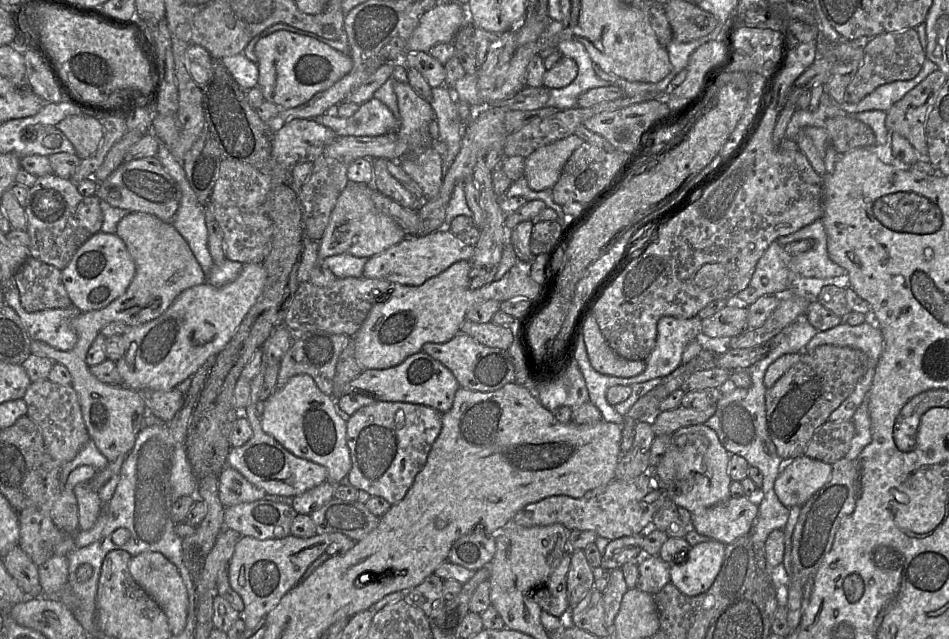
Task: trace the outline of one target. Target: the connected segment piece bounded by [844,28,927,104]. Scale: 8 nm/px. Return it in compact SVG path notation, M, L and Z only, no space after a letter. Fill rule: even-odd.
M915 28L878 35L864 43L863 61L845 91L845 102L856 104L881 85L911 80L921 71L926 60Z

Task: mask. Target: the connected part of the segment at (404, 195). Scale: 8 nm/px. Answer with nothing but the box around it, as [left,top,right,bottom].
[372,158,424,210]

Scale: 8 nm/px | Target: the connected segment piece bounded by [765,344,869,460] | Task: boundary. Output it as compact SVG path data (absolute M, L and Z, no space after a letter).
M825 344L801 354L800 360L766 390L767 431L782 460L804 454L814 432L854 391L868 366L869 358L864 352Z

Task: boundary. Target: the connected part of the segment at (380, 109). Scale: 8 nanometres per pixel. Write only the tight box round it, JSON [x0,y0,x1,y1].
[313,98,400,136]

